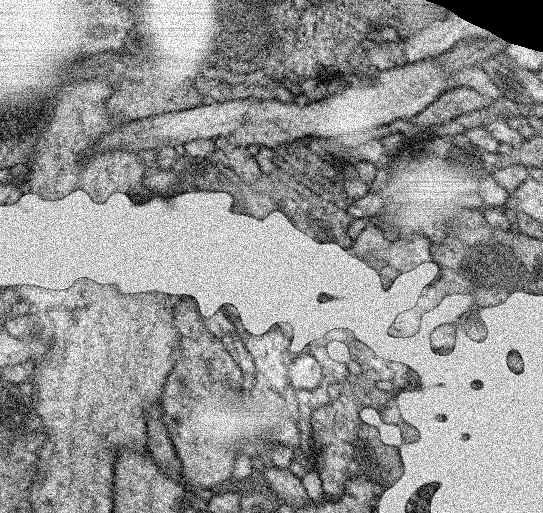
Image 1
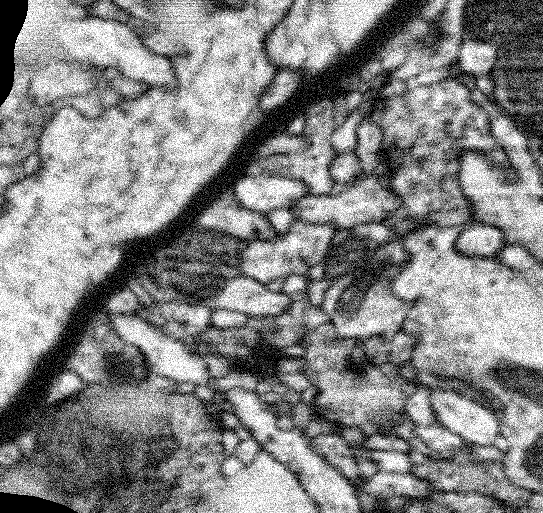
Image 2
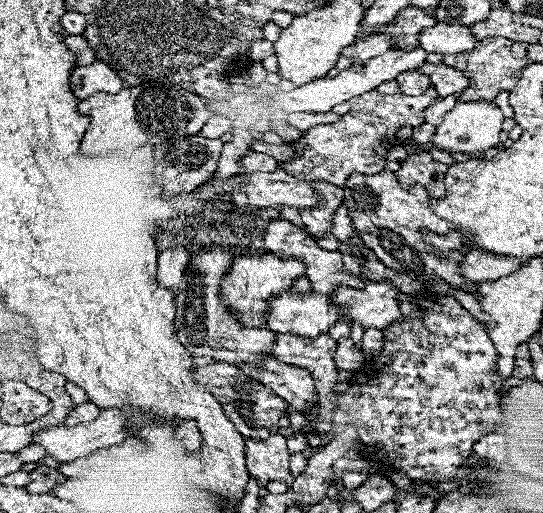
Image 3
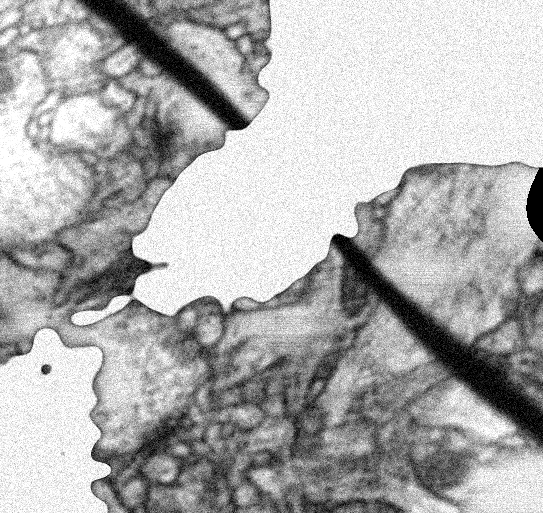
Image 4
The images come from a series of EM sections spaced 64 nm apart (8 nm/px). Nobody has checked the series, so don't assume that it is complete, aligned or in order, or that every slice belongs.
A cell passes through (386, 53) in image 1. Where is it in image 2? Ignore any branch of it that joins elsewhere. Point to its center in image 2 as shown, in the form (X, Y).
(248, 450)

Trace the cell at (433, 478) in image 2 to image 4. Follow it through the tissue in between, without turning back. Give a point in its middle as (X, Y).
(73, 57)

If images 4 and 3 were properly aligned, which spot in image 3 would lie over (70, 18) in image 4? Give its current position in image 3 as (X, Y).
(502, 36)

